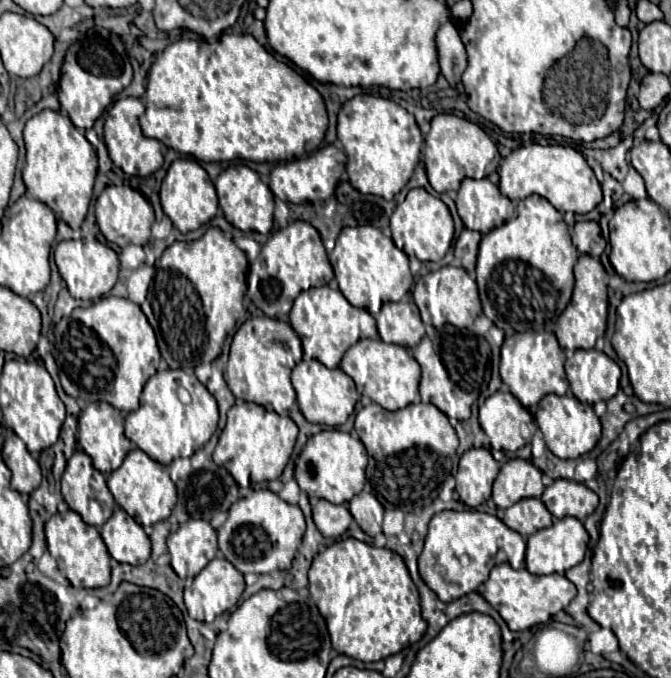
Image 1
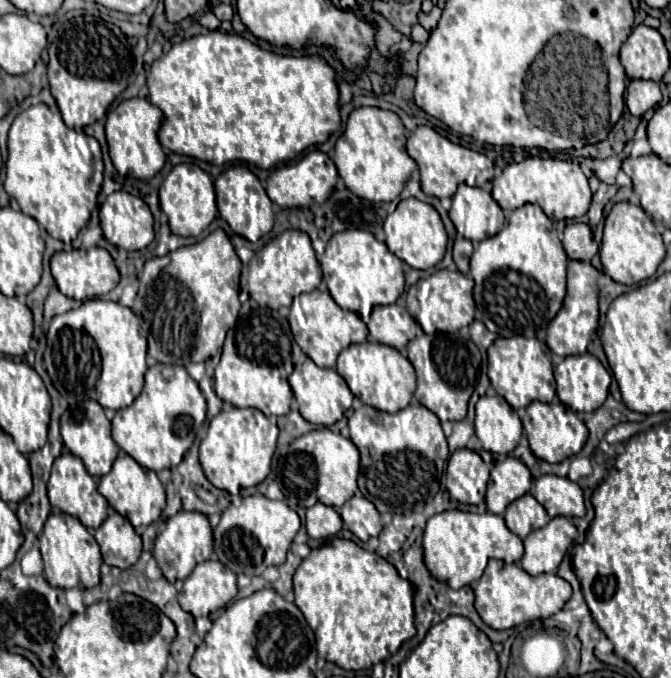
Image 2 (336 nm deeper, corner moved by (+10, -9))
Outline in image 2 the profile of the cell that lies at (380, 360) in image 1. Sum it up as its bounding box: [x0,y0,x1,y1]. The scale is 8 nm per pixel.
[338,342,416,412]

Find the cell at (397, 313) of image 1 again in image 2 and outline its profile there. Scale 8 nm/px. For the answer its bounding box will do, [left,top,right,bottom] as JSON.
[368,304,422,350]

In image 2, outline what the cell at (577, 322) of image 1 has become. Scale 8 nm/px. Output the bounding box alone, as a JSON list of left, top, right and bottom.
[546,260,600,358]

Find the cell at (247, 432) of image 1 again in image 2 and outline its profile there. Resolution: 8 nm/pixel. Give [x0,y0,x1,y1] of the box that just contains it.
[200,408,278,494]

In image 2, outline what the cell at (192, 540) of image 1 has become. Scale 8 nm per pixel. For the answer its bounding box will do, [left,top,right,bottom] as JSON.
[152,510,212,584]

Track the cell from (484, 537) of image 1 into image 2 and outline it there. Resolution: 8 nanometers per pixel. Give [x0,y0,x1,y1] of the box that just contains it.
[424,510,524,588]

